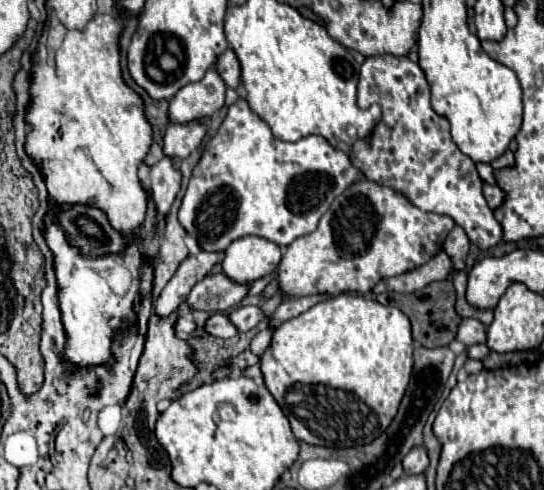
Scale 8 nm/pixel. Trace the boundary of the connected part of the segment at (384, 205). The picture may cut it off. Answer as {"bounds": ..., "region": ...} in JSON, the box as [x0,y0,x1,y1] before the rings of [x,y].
{"bounds":[276,181,454,299],"region":[[[358,181],[334,201],[336,205],[332,205],[322,215],[314,233],[298,237],[292,245],[286,247],[276,275],[278,289],[282,291],[284,299],[298,299],[306,295],[340,295],[348,291],[370,293],[380,279],[402,275],[430,261],[430,257],[442,249],[446,235],[454,227],[454,221],[450,217],[422,211],[414,207],[402,193],[374,181]]]}

